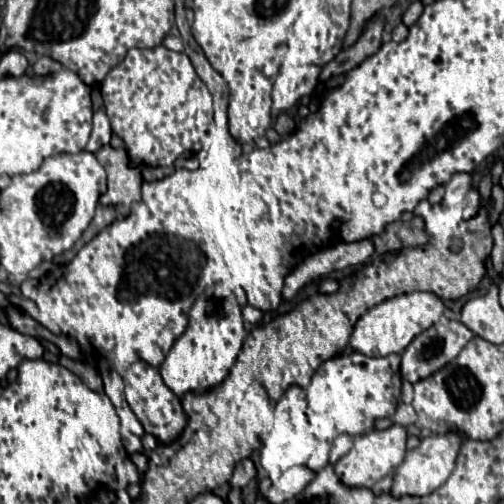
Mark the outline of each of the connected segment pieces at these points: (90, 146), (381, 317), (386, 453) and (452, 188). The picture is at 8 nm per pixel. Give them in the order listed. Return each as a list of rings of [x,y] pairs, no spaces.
[[[97,111],[93,115],[93,131],[91,131],[91,137],[87,143],[87,151],[97,151],[99,147],[107,145],[111,135],[113,135],[113,131],[111,131],[111,123],[109,123],[107,115],[103,111]]]
[[[405,293],[391,297],[375,307],[371,307],[357,323],[351,333],[351,347],[363,355],[369,357],[379,357],[379,355],[391,355],[391,353],[401,353],[415,335],[431,327],[433,323],[439,321],[439,317],[445,313],[443,301],[435,293]]]
[[[393,423],[383,431],[369,431],[357,435],[351,451],[335,463],[335,473],[347,487],[373,487],[373,483],[389,475],[403,461],[405,441],[407,441],[407,431],[397,423]]]
[[[455,173],[451,177],[451,181],[445,185],[443,203],[445,205],[457,205],[457,203],[461,203],[465,199],[469,187],[471,187],[471,175],[469,173]]]

